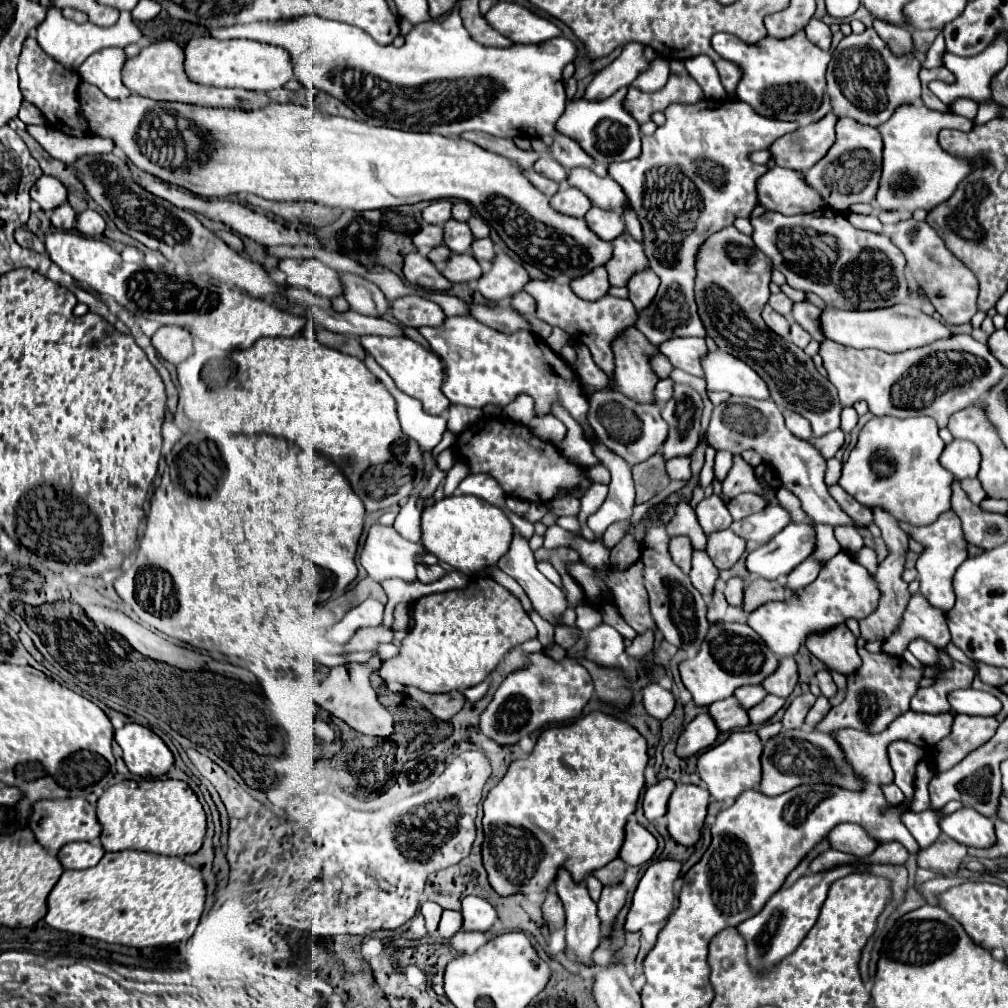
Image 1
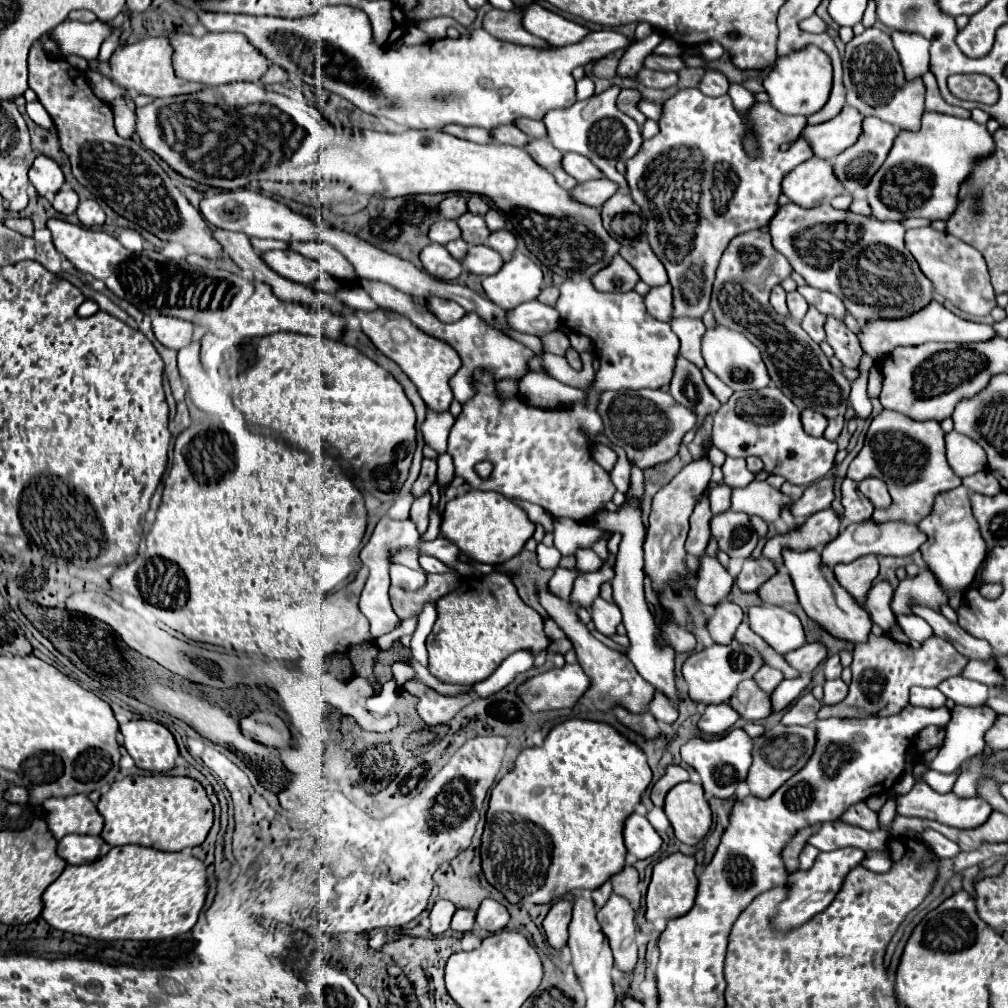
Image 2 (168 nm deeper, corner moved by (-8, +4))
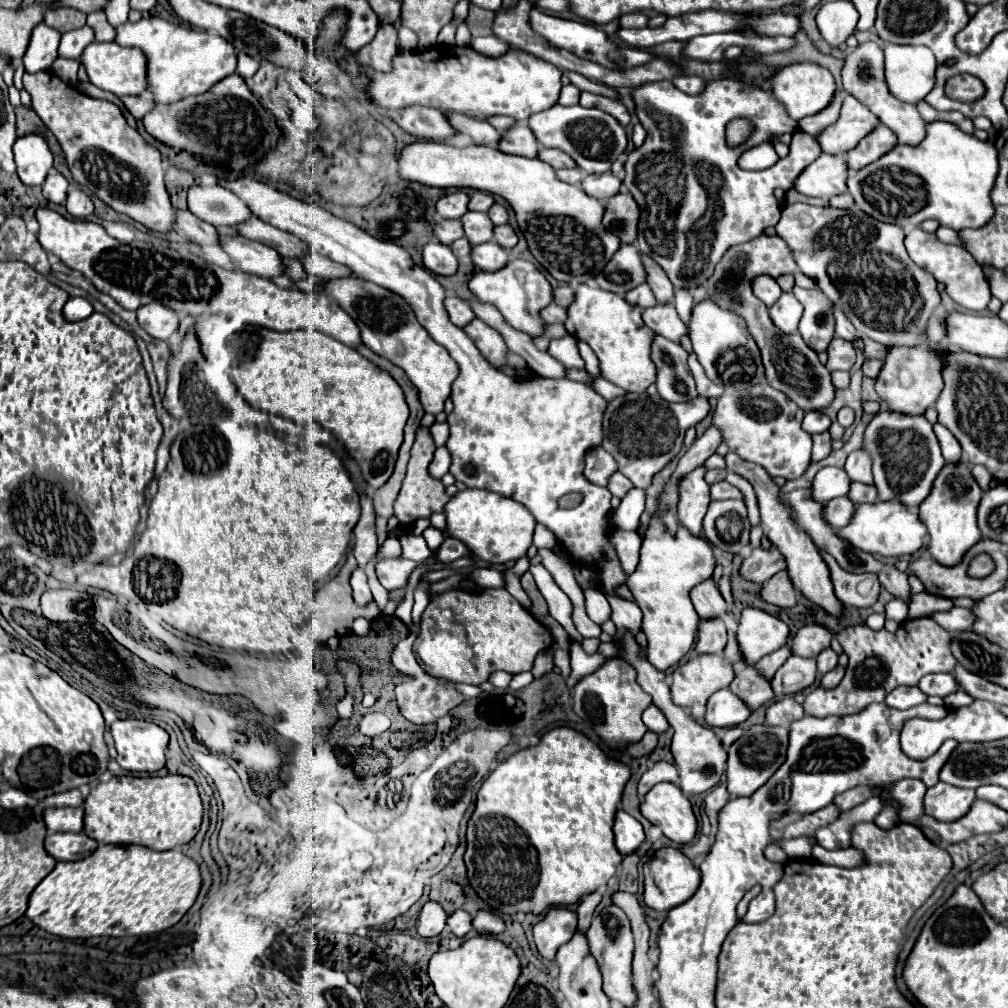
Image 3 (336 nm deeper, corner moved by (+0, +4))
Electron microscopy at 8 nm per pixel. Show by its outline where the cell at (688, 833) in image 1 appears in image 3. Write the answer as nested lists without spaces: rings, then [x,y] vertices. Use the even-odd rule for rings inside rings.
[[[658,783],[642,803],[642,815],[658,825],[668,839],[678,845],[686,845],[696,837],[698,821],[692,811],[692,803],[684,797],[682,789],[674,783]]]

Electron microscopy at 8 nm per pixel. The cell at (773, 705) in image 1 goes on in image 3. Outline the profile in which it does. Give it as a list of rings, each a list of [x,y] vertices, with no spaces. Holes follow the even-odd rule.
[[[790,657],[774,675],[772,689],[776,697],[794,695],[810,687],[816,679],[816,659]]]

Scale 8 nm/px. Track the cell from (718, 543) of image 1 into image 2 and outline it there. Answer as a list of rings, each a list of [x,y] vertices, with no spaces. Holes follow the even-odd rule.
[[[724,511],[712,517],[710,521],[712,537],[718,541],[720,551],[728,553],[730,557],[748,559],[758,543],[758,533],[750,523],[750,515]]]

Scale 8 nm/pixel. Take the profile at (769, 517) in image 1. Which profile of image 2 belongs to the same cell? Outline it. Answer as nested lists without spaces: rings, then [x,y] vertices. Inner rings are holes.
[[[824,477],[820,483],[808,485],[804,495],[792,505],[792,515],[802,521],[812,513],[818,513],[822,509],[828,509],[834,501],[834,477]]]

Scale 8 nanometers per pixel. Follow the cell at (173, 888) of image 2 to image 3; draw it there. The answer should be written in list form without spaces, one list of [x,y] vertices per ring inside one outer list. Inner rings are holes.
[[[100,845],[80,861],[60,861],[32,891],[26,917],[44,931],[68,937],[152,935],[176,925],[200,891],[200,867],[180,851],[156,853],[142,845]]]

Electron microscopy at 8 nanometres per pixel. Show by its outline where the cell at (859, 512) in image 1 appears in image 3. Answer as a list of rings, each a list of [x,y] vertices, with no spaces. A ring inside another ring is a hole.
[[[852,483],[848,491],[848,499],[858,507],[862,503],[874,503],[876,501],[876,487],[868,487],[864,483]]]

